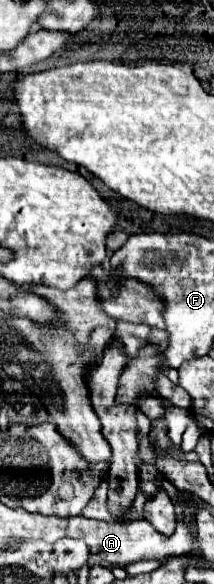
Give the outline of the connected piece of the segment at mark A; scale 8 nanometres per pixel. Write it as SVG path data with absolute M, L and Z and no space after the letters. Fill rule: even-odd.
M76 516L76 518L70 518L70 524L72 524L72 532L68 536L84 540L90 548L90 558L87 562L90 566L112 566L112 564L128 566L138 560L166 560L168 556L190 554L196 544L196 538L186 524L178 524L172 536L158 534L154 526L150 526L150 522L146 520L130 520L122 524L122 522L88 520L84 516Z

